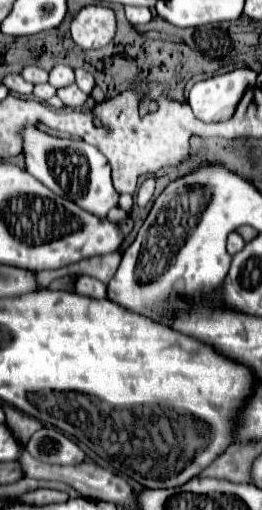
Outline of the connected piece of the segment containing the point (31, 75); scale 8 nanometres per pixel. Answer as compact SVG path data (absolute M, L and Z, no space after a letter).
M28 66L28 68L24 68L22 76L24 76L28 82L32 82L32 84L48 82L48 72L42 70L42 68L38 68L38 66Z

